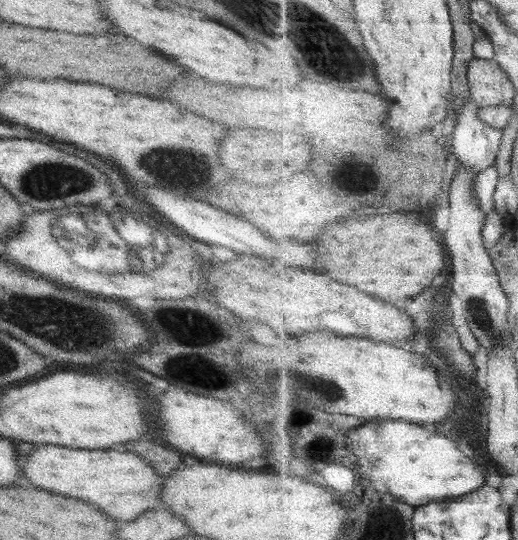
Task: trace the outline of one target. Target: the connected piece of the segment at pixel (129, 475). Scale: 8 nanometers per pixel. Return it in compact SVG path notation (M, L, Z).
M55 445L35 446L28 454L21 458L20 470L26 476L26 480L30 480L32 486L40 488L40 490L48 490L54 494L62 494L62 496L70 496L70 498L78 498L84 500L92 506L96 506L100 512L108 514L114 520L132 520L136 519L140 514L157 509L161 504L159 494L164 480L148 466L139 456L131 452L112 449L70 449L69 447Z

